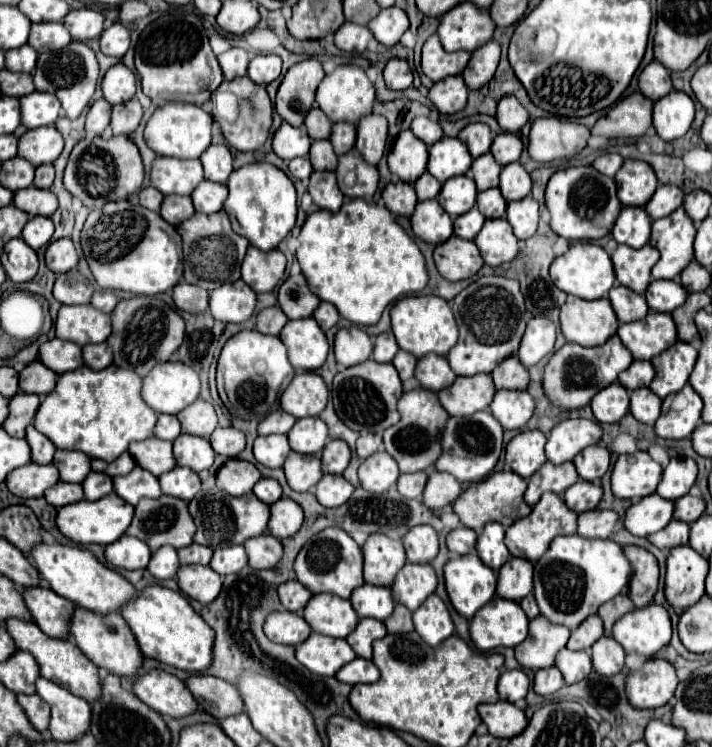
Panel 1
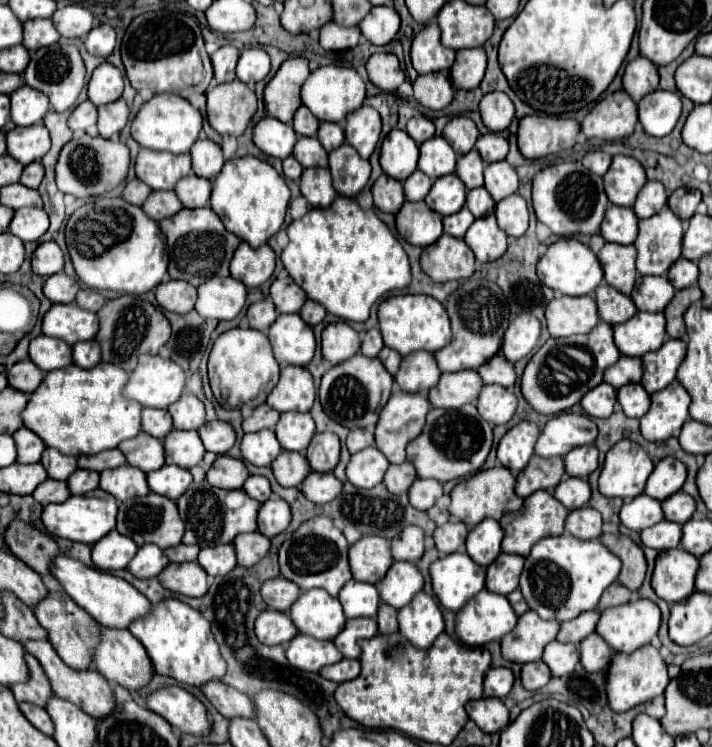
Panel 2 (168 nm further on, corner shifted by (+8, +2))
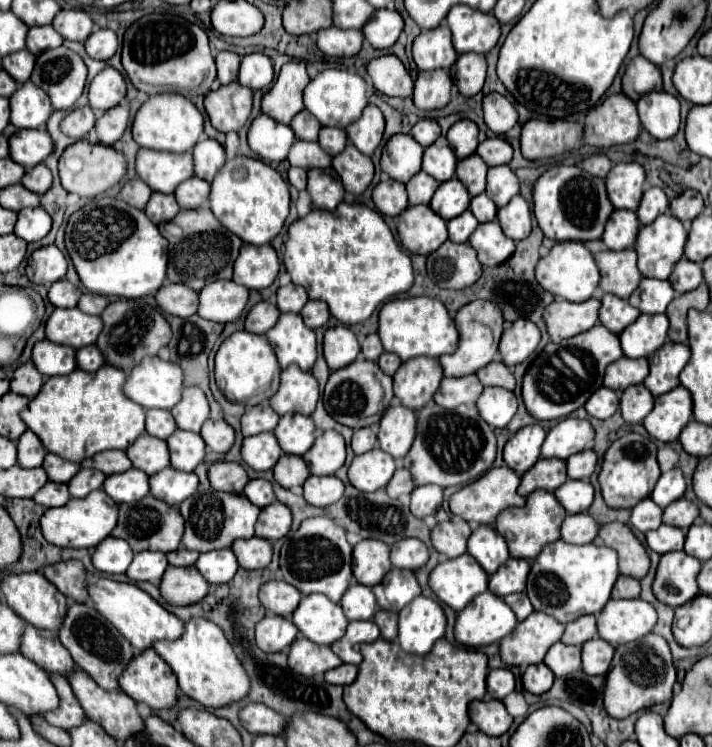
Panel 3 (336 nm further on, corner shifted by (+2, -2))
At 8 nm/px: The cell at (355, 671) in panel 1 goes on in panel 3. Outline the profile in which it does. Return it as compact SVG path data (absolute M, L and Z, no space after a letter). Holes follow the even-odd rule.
M340 665L336 669L330 669L324 673L324 679L332 685L348 685L356 679L358 667L356 665Z

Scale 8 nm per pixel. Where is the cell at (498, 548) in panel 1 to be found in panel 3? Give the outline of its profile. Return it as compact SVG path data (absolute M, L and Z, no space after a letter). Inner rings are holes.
M480 525L472 531L468 539L468 553L476 557L476 561L488 575L496 573L498 567L504 565L510 557L504 537L500 537L500 533L496 533L492 525Z

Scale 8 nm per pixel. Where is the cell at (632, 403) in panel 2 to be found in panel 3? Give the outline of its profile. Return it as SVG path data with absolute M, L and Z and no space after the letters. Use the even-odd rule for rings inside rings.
M632 385L624 389L620 397L620 413L626 423L640 423L654 407L654 397L644 385Z

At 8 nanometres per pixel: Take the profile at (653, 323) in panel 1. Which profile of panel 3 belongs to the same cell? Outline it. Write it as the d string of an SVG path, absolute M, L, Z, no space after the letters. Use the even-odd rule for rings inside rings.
M640 315L624 333L620 333L620 345L626 357L648 357L660 345L664 345L668 333L666 315Z

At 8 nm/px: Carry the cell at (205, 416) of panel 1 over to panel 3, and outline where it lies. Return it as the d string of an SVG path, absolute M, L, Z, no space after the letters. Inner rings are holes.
M186 387L182 393L182 399L174 405L172 415L180 429L198 433L204 421L210 417L208 399L204 391L200 387Z

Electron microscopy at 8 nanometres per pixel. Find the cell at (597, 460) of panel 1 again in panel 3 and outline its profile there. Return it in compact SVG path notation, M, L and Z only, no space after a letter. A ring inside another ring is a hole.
M592 449L588 451L580 451L572 457L566 459L566 467L568 467L568 477L570 479L588 479L592 475L592 471L596 469L596 453Z

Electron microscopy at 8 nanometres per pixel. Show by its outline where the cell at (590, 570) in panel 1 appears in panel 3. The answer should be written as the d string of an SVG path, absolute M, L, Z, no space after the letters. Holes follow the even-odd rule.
M556 541L546 545L534 559L528 575L528 599L534 611L552 615L560 623L574 621L586 613L600 613L610 599L610 591L618 579L618 557L614 549L588 545L570 545Z

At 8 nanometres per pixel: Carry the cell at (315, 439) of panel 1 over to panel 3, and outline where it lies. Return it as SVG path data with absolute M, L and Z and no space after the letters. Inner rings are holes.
M288 413L288 415L280 417L280 421L274 429L274 435L284 453L304 455L316 439L314 429L316 427L310 417L300 415L300 413Z

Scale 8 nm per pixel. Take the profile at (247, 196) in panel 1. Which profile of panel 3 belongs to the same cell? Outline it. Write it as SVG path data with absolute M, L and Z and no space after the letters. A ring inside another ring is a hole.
M234 157L224 163L218 175L212 181L210 191L210 207L214 217L234 235L238 235L244 243L264 245L270 243L280 229L290 211L290 191L288 183L280 177L280 173L260 159L250 157Z

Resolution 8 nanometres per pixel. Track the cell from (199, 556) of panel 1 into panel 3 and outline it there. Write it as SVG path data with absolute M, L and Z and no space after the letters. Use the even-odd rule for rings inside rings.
M180 547L180 549L172 551L172 553L168 553L166 557L168 557L170 565L194 565L196 559L198 559L198 555L200 553L196 553L196 551L188 551L188 549Z

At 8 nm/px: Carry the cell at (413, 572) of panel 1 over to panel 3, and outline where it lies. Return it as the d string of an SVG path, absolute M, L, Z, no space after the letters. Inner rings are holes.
M390 569L380 581L380 585L372 587L376 603L380 609L388 609L398 613L404 605L408 605L414 597L420 595L420 585L414 577L414 571L406 569Z

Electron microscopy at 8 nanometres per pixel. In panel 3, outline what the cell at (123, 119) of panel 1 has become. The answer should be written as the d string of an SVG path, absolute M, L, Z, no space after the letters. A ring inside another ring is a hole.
M116 105L106 113L102 113L94 125L98 141L104 145L116 143L122 137L126 127L128 127L128 109L122 105Z

